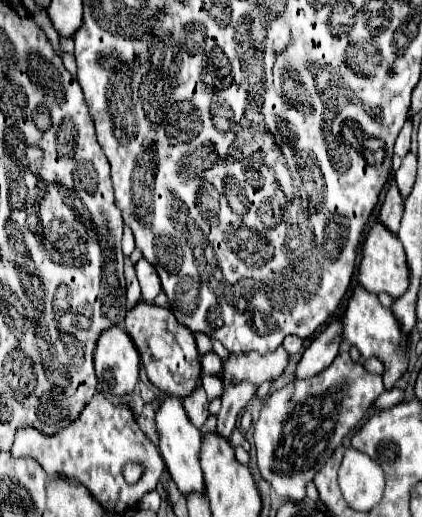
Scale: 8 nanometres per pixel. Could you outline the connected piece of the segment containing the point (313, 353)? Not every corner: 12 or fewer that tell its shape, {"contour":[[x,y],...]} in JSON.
{"contour":[[333,321],[303,353],[295,377],[311,379],[337,357],[341,327]]}

